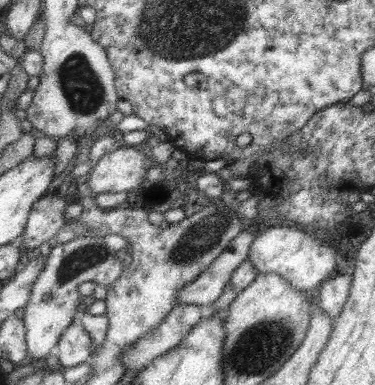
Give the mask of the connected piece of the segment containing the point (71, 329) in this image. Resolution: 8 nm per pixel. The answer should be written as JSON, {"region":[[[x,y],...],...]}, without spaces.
{"region":[[[70,323],[57,342],[58,368],[66,369],[82,362],[88,362],[93,354],[91,336],[80,323]]]}

